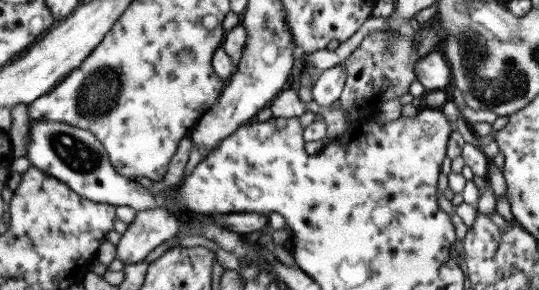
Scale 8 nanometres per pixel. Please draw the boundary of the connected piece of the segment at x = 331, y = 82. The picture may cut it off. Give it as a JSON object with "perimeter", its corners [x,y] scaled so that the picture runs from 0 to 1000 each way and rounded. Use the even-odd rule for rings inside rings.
{"perimeter":[[[635,221],[597,241],[577,293],[577,341],[590,362],[610,366],[633,324],[640,283],[640,238]]]}

